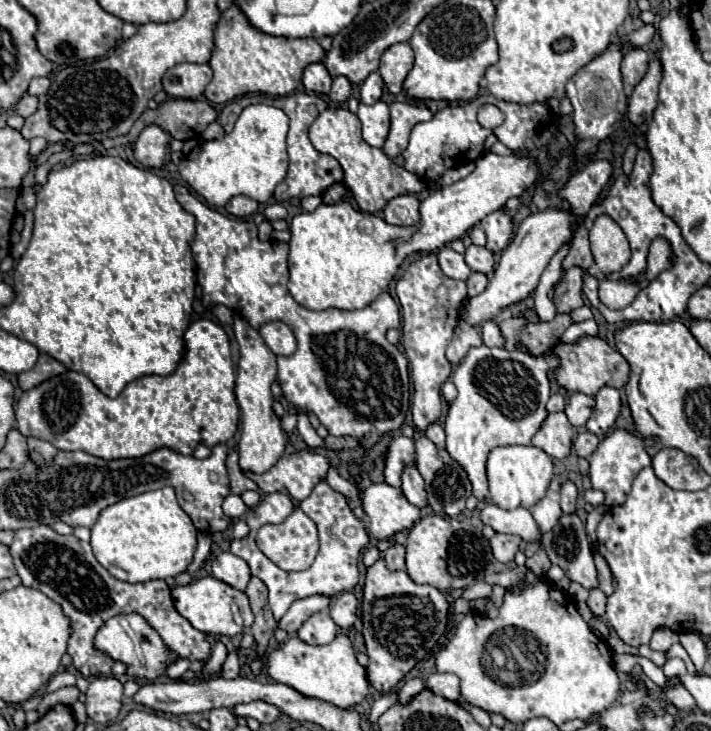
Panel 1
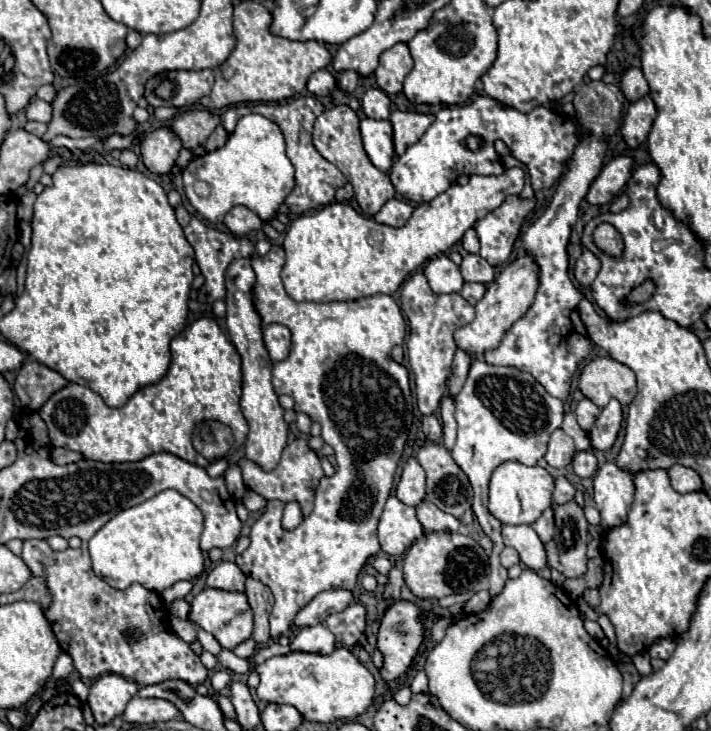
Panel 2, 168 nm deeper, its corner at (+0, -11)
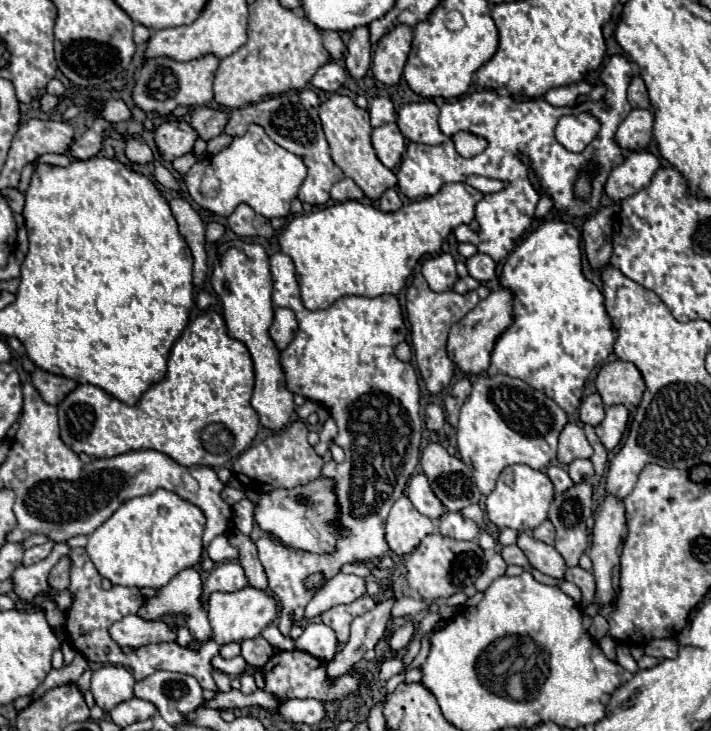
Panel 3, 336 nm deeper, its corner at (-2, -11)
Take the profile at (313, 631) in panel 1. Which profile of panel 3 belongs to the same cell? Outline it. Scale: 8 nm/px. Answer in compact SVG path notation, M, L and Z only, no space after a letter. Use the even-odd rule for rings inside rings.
M311 622L303 630L303 634L295 640L295 646L297 646L297 650L303 650L303 652L315 656L321 662L329 662L329 660L333 660L333 656L337 652L337 638L335 638L335 632L327 624Z

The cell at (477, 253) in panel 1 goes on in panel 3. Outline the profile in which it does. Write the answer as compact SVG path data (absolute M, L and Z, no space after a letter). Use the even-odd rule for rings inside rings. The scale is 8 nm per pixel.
M477 252L475 256L471 256L467 262L467 270L469 270L469 276L473 276L475 280L479 282L487 282L487 280L493 280L495 278L495 262L491 256L487 254L481 254Z

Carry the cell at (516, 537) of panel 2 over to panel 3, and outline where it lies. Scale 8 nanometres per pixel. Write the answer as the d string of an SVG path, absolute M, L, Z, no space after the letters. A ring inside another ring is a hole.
M525 532L519 534L517 546L525 552L525 556L529 558L529 564L533 568L537 568L539 572L543 572L543 574L547 574L551 578L557 578L557 580L565 578L565 570L567 570L565 560L553 546L543 544L543 542L531 538Z

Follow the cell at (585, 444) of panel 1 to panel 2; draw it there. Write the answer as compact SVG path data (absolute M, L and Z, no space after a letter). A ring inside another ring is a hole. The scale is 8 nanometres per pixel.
M575 452L573 470L579 478L591 478L597 470L597 458L593 452Z

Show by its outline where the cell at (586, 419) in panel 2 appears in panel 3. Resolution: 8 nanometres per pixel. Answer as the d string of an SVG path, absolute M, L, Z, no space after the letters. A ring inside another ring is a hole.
M589 394L581 408L579 408L579 420L583 424L591 424L591 426L597 426L605 416L605 408L603 408L603 402L601 402L601 396L599 394Z

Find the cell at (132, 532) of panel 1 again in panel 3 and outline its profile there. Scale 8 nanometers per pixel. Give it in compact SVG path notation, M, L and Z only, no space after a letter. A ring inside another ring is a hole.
M157 490L149 496L139 496L139 498L123 502L115 510L115 514L89 536L85 550L91 558L91 562L95 564L95 568L99 570L99 574L103 578L111 580L113 586L115 584L135 586L135 588L145 586L145 588L159 590L183 568L191 568L191 566L199 564L201 552L203 552L203 546L201 546L203 528L205 528L205 516L199 508L195 508L191 502L181 500L173 492Z

